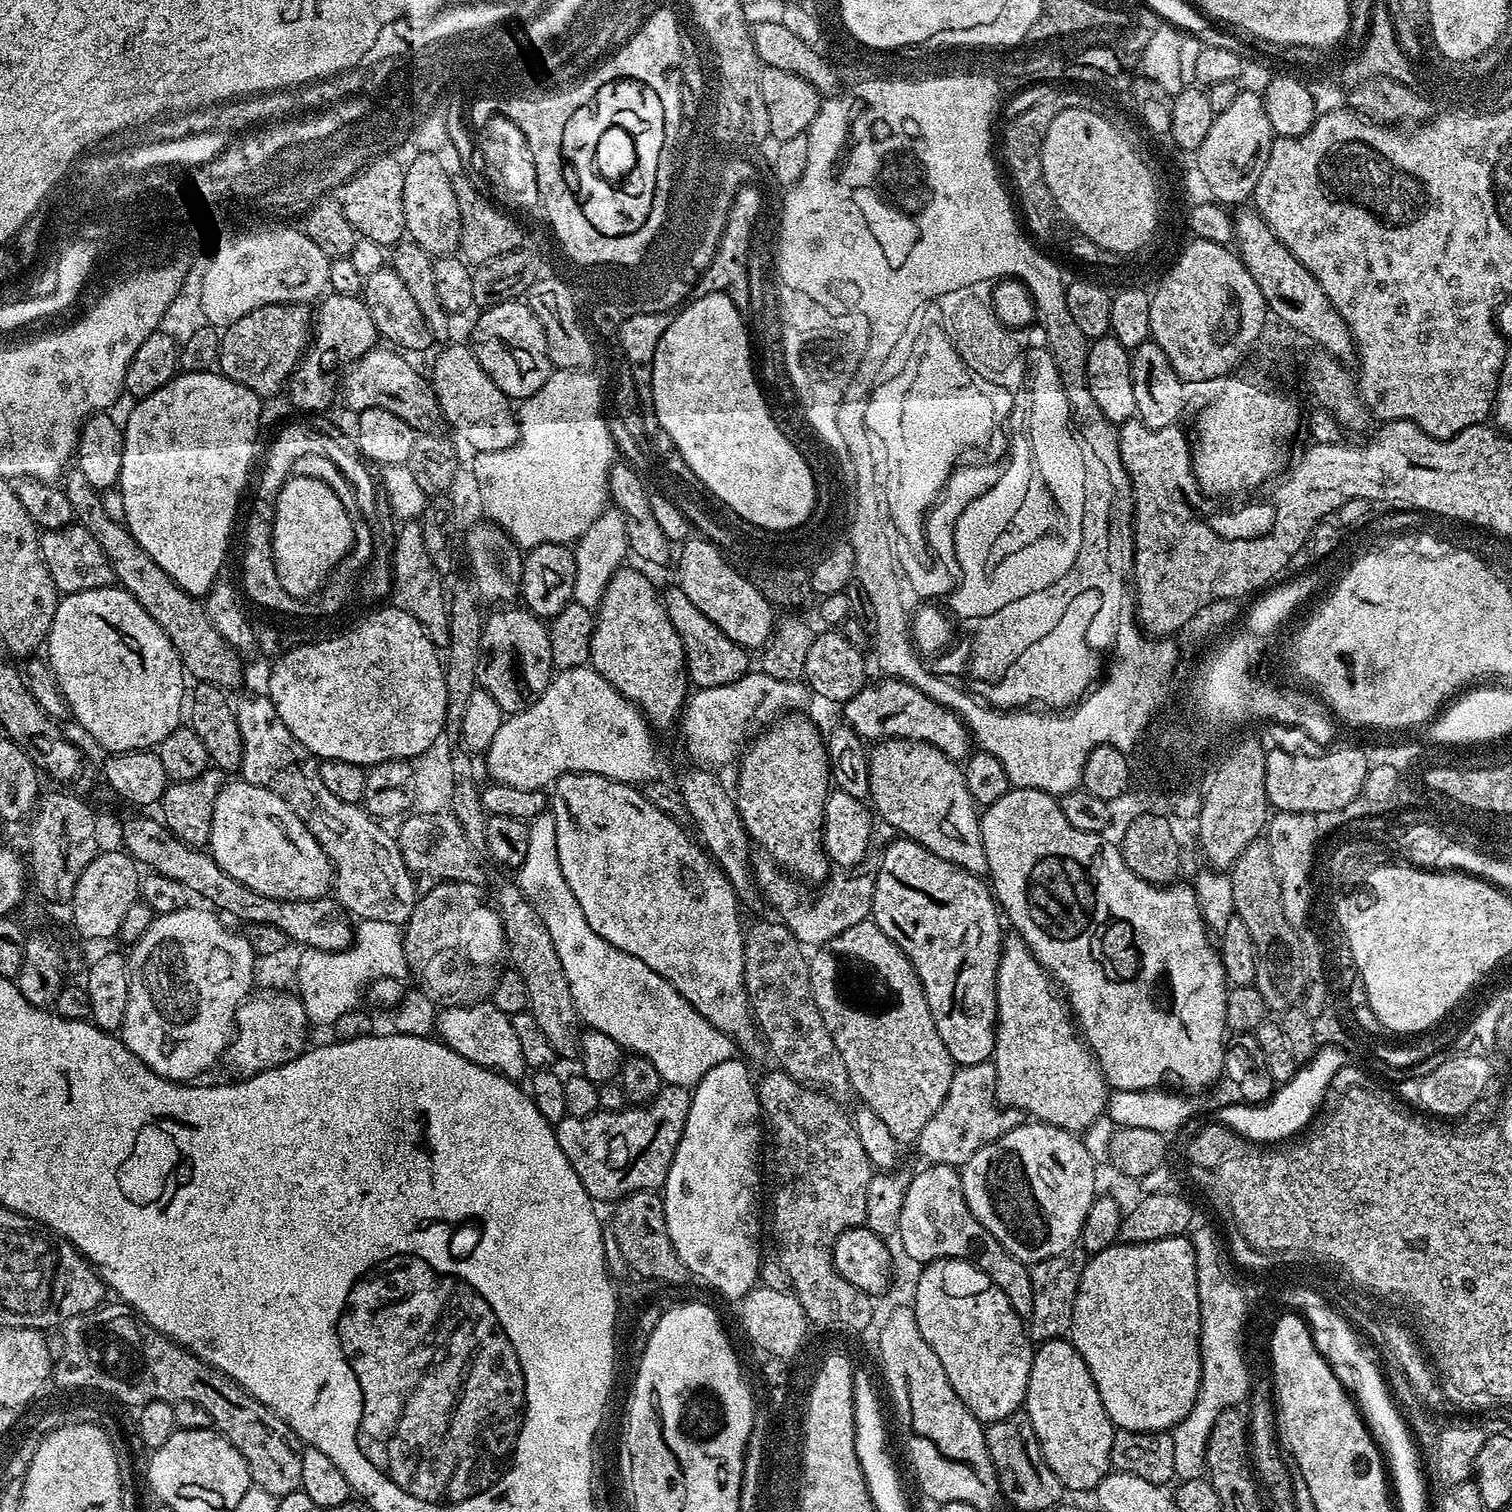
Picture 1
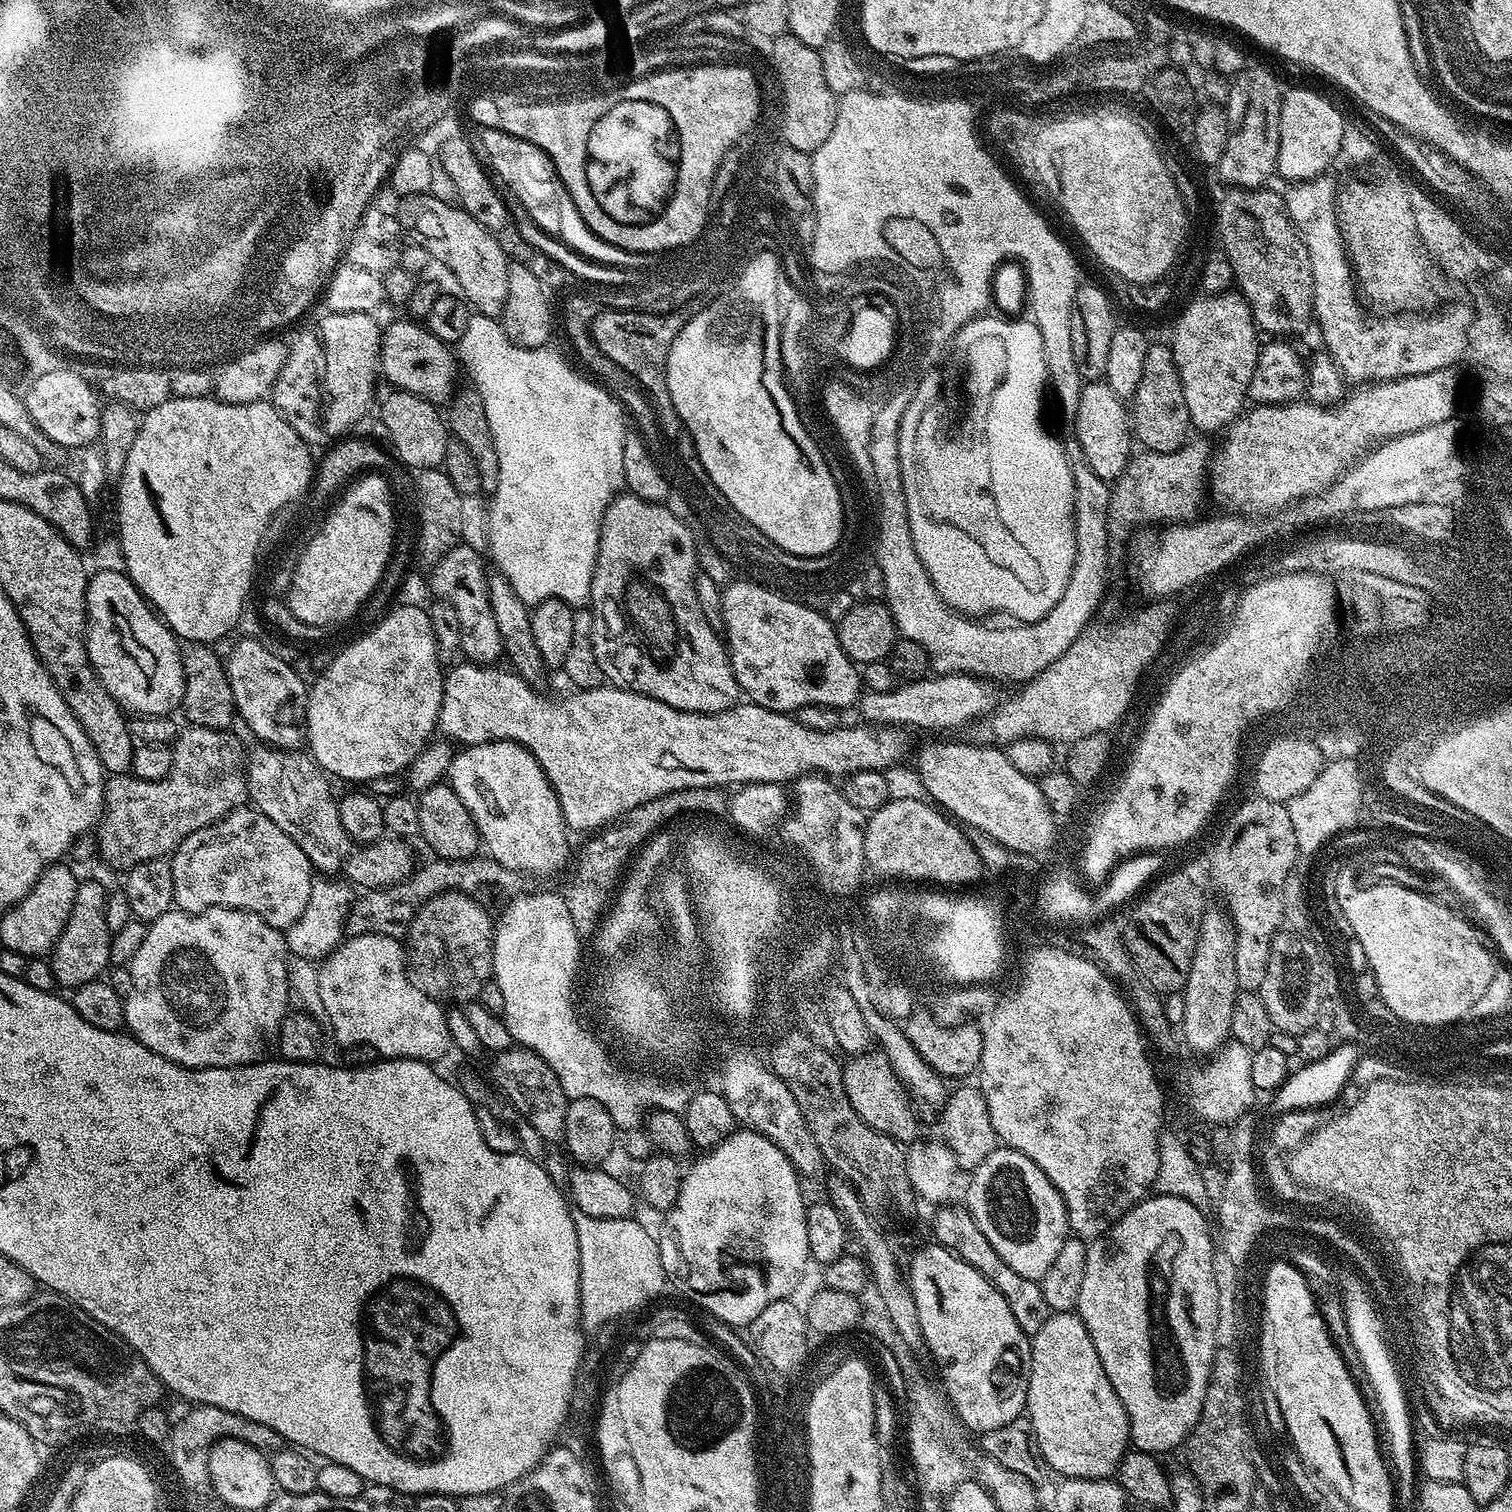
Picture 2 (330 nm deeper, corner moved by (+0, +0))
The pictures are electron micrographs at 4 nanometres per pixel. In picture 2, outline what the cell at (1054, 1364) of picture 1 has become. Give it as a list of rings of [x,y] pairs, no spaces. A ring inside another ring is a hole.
[[[1075,1311],[1053,1312],[1051,1318],[1038,1330],[1036,1336],[1031,1337],[1032,1355],[1028,1362],[1028,1402],[1026,1405],[1026,1415],[1032,1422],[1032,1434],[1036,1437],[1036,1445],[1039,1446],[1041,1454],[1044,1456],[1044,1463],[1049,1469],[1052,1468],[1064,1478],[1082,1478],[1083,1480],[1102,1480],[1111,1477],[1120,1467],[1120,1460],[1125,1452],[1130,1448],[1130,1437],[1128,1434],[1128,1419],[1126,1410],[1114,1394],[1114,1386],[1110,1386],[1110,1378],[1106,1378],[1106,1370],[1102,1370],[1102,1358],[1098,1358],[1098,1350],[1094,1350],[1094,1342],[1082,1322],[1082,1318]]]

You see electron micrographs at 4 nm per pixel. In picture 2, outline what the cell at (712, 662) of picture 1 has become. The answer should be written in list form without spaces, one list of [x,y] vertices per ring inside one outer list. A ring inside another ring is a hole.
[[[618,494],[610,502],[600,527],[600,541],[596,565],[592,571],[592,641],[594,642],[594,658],[598,658],[598,666],[602,666],[602,674],[609,685],[617,688],[628,688],[643,696],[654,698],[658,702],[666,702],[666,706],[674,706],[683,712],[721,712],[732,708],[741,699],[742,693],[734,678],[732,661],[728,659],[728,650],[721,633],[706,622],[706,614],[702,614],[702,606],[698,606],[698,543],[692,532],[680,520],[681,517],[667,503],[655,504],[631,494]]]

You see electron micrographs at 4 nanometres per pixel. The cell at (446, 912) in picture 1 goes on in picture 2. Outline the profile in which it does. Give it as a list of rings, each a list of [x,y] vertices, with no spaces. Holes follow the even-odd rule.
[[[443,892],[442,895],[436,895],[416,912],[406,937],[408,964],[414,983],[428,997],[444,1004],[466,1004],[475,1001],[482,986],[489,983],[493,977],[494,920],[487,912],[489,911],[485,905],[461,892]]]

